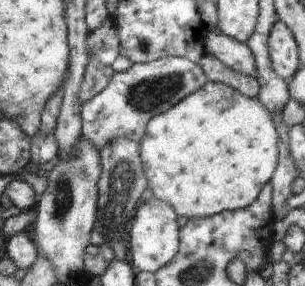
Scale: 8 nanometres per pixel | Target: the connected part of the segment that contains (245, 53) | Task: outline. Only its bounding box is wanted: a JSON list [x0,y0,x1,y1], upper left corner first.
[203,31,256,77]

